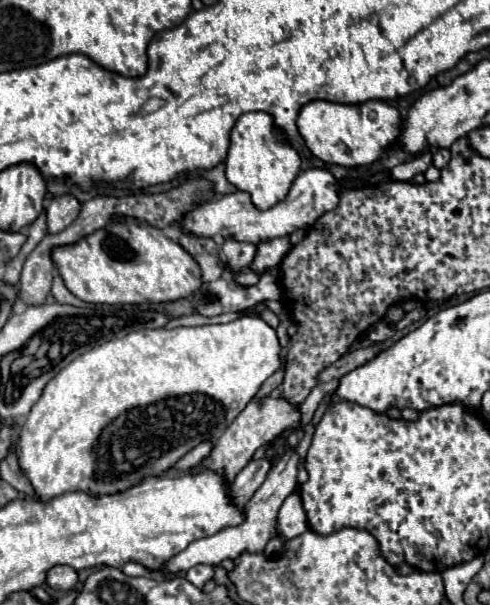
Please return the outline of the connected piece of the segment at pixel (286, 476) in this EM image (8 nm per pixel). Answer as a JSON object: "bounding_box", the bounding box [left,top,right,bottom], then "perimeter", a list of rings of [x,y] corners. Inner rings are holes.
{"bounding_box":[163,447,299,573],"perimeter":[[[291,447],[279,457],[275,467],[271,467],[271,471],[269,471],[267,479],[263,481],[263,485],[259,487],[259,491],[255,491],[255,495],[245,505],[245,523],[243,525],[227,527],[211,537],[203,537],[203,539],[191,543],[185,551],[181,551],[171,561],[167,561],[163,571],[179,573],[179,571],[187,571],[201,563],[219,565],[225,559],[235,559],[235,555],[239,555],[239,551],[263,551],[267,541],[271,537],[275,537],[275,523],[277,523],[279,507],[297,489],[297,469],[299,469],[299,453],[297,453],[297,447]]]}

